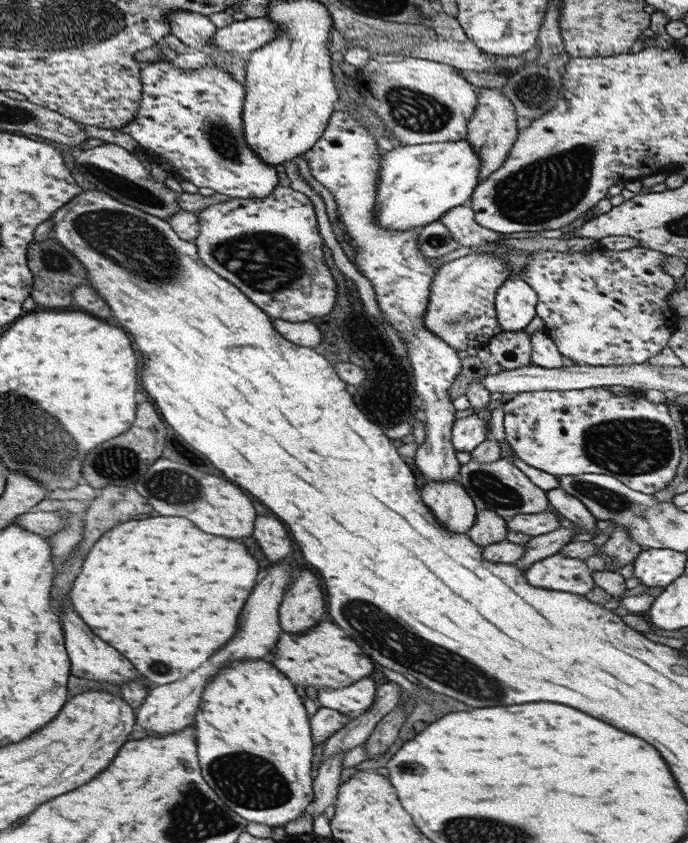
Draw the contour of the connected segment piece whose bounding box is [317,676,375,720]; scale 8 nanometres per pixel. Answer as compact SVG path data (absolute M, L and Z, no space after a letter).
M367 676L343 688L335 688L335 690L319 688L317 700L321 706L335 709L351 720L366 711L375 699L373 684L374 682Z

